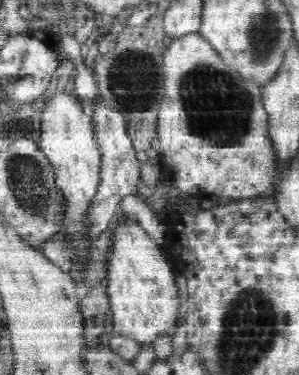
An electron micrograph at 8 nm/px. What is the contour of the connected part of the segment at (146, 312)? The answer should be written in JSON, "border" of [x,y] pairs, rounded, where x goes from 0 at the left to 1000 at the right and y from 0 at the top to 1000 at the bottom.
{"border":[[[421,573],[401,579],[411,605],[398,613],[358,736],[375,877],[408,901],[448,907],[488,928],[562,891],[582,896],[609,856],[602,832],[615,813],[602,808],[595,763],[559,683],[472,605],[441,605],[438,584]]]}

